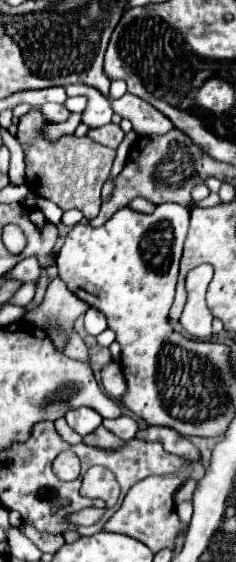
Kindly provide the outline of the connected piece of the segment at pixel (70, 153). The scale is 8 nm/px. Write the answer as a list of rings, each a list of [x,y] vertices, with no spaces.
[[[32,109],[20,117],[16,139],[24,149],[26,161],[26,185],[38,197],[50,199],[60,209],[80,209],[86,219],[94,219],[100,211],[102,199],[100,189],[110,175],[112,161],[116,157],[114,149],[98,145],[90,137],[62,135],[58,141],[48,141],[42,135],[42,127],[46,125],[40,109]]]

